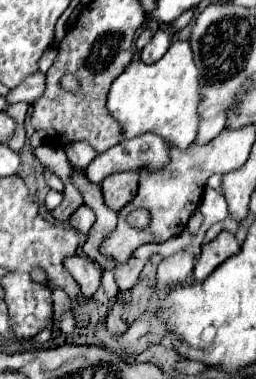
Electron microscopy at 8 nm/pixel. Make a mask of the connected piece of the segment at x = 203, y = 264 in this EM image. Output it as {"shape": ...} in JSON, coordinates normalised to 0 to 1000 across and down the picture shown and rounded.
{"shape":[[[859,612],[820,644],[797,644],[758,702],[766,744],[797,744],[844,702],[859,702],[883,681],[898,681],[930,660],[938,660],[938,644],[898,612]]]}

